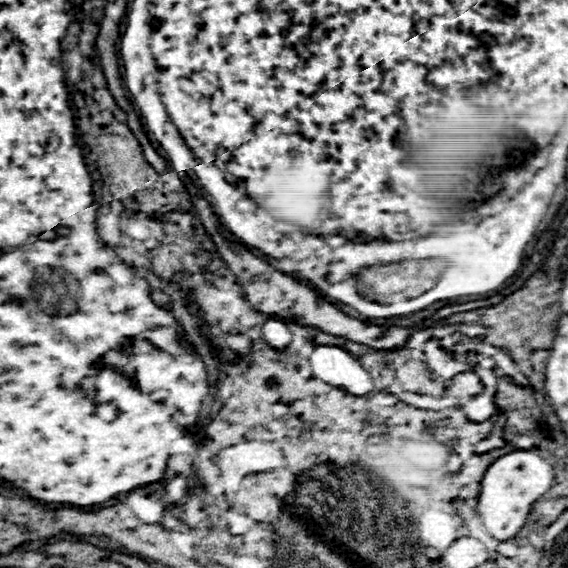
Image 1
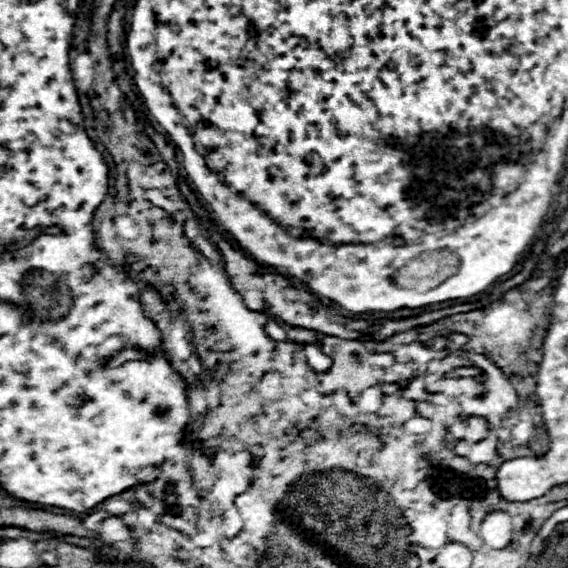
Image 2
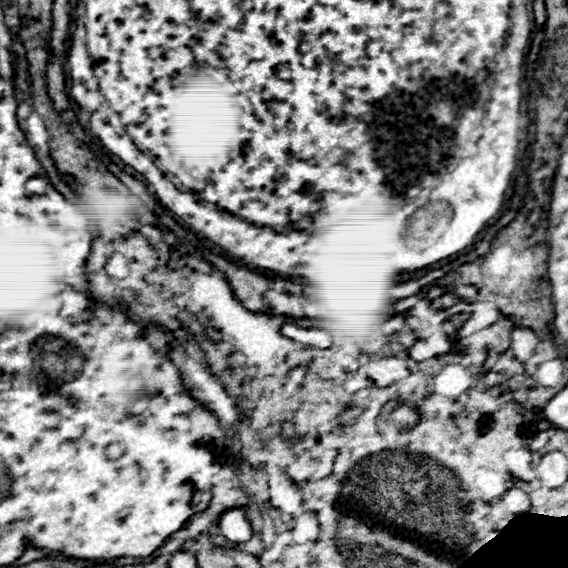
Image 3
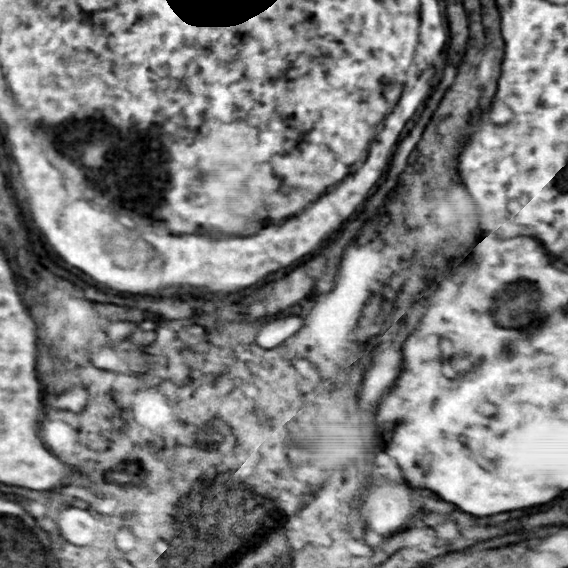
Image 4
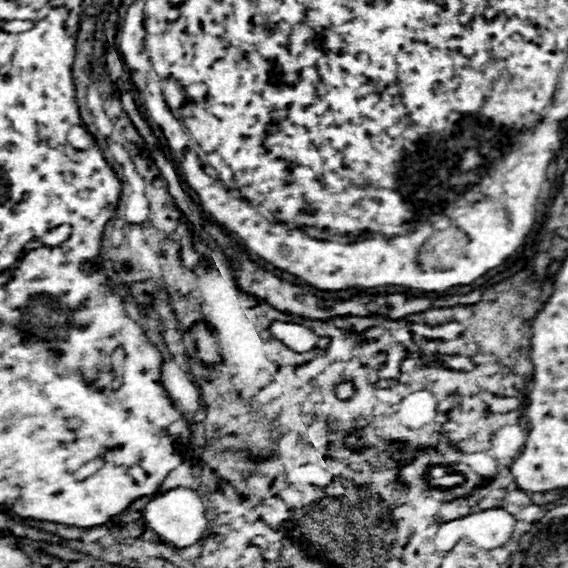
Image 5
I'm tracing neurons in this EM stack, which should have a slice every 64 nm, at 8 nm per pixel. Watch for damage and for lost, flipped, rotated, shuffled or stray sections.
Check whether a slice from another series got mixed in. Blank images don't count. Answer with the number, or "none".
none

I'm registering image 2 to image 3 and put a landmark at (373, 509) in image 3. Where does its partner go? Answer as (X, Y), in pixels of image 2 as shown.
(311, 524)

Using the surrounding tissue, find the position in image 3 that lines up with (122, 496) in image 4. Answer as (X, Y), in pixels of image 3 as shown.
(503, 451)

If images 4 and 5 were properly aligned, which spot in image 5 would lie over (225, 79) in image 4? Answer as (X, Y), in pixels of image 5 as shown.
(340, 83)

